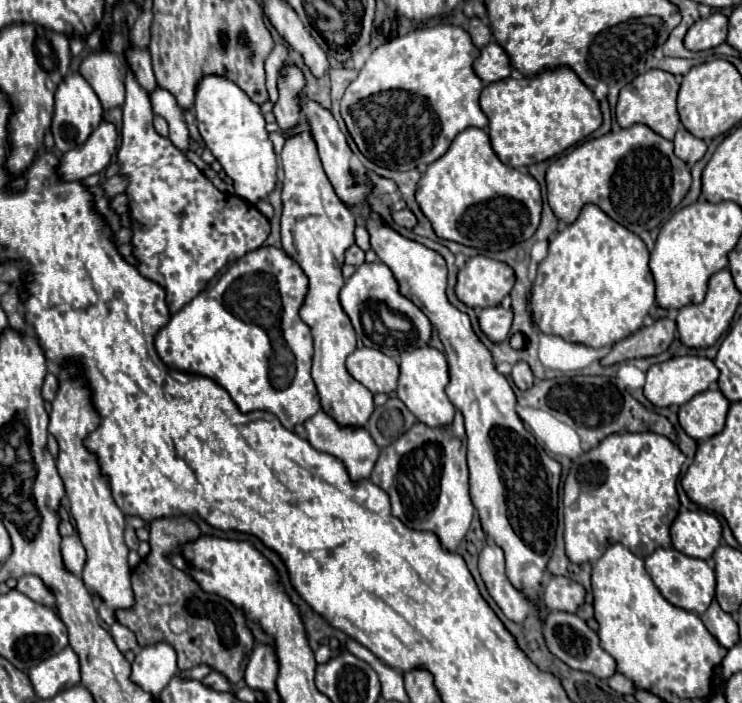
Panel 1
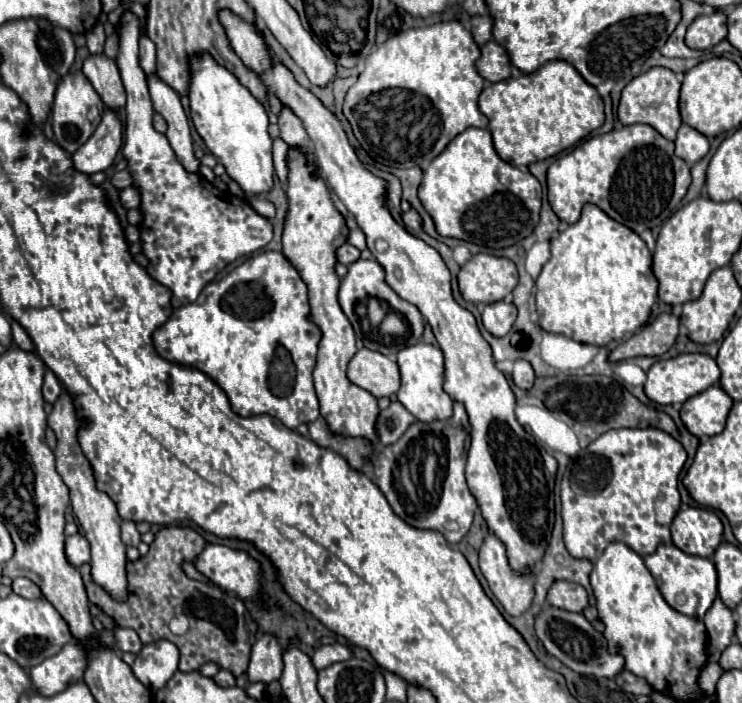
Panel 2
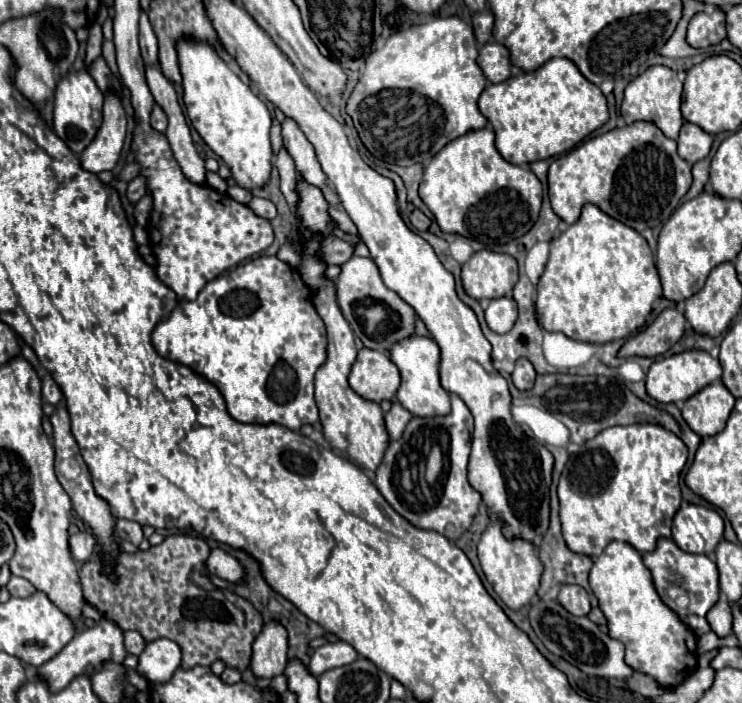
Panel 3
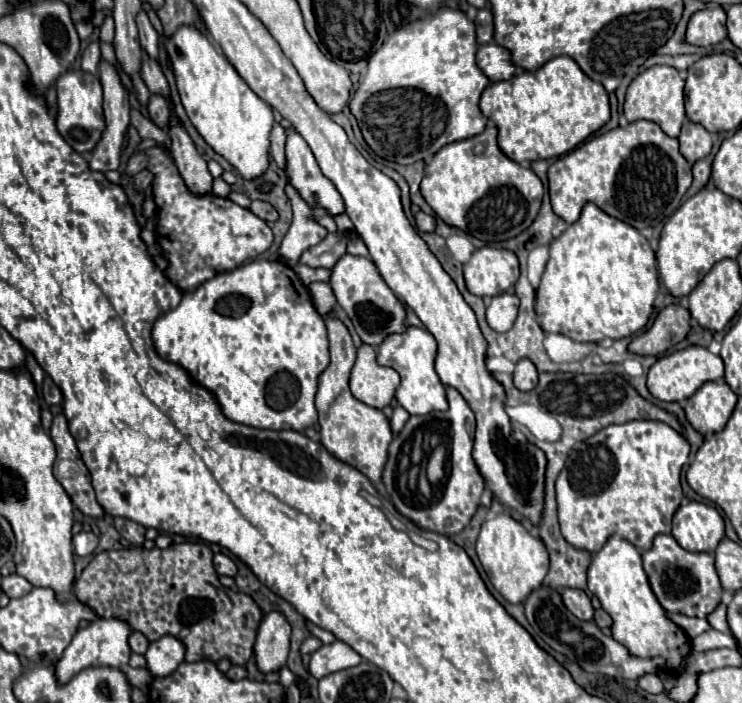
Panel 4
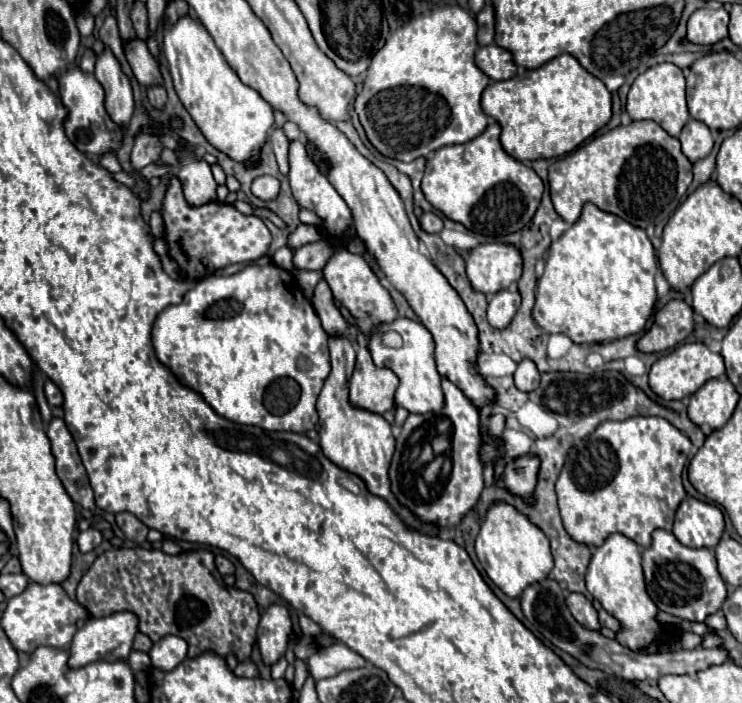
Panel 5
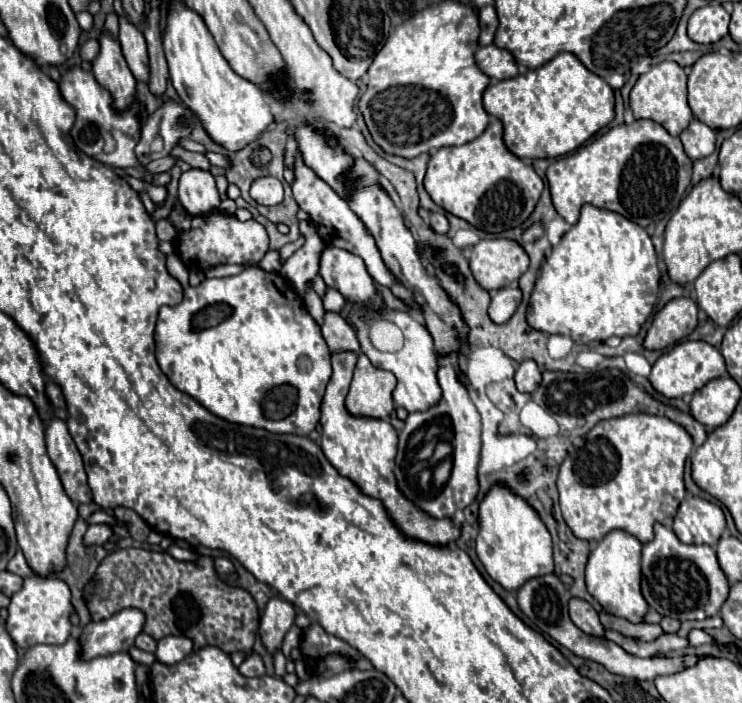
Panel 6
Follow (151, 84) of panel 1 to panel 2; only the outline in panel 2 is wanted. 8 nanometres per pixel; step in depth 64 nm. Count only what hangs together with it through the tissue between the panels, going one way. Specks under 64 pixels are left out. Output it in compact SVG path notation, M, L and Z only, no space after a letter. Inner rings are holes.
M146 30L140 34L140 66L146 74L152 74L156 70L156 44L152 44Z

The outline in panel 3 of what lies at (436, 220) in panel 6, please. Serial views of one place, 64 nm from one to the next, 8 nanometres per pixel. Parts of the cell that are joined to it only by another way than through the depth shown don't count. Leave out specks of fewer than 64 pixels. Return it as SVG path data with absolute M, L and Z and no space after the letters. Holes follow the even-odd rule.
M414 210L414 212L410 214L410 222L412 222L412 226L414 226L418 232L430 228L430 218L428 218L424 212L420 212L420 210Z

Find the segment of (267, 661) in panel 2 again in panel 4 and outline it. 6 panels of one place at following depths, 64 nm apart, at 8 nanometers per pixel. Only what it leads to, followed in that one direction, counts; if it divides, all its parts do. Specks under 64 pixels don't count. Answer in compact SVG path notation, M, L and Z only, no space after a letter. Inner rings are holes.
M278 610L268 612L260 622L254 644L258 668L262 672L272 672L282 668L286 664L288 646L290 646L290 624L286 616Z

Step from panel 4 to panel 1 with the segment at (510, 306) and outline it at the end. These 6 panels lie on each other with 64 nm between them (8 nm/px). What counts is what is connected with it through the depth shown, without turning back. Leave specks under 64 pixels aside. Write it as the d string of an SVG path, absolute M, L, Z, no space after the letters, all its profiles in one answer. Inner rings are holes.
M492 306L484 308L478 316L482 332L492 340L492 342L502 342L508 338L510 326L512 326L512 308L502 308L502 306Z

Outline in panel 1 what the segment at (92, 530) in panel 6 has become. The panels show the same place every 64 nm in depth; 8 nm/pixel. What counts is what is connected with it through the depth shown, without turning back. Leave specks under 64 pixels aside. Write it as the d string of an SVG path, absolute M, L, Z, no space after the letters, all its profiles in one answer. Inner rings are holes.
M76 534L62 538L62 558L64 558L64 566L80 576L82 568L86 564L86 548L84 544L80 544L80 538Z

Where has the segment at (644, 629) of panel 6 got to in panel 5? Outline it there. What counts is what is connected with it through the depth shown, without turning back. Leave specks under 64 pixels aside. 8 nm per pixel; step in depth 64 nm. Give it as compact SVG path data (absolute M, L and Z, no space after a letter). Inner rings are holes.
M598 610L598 614L600 614L600 624L602 624L604 628L610 628L612 632L620 632L620 630L622 630L620 622L618 622L614 616L610 616L606 610Z

